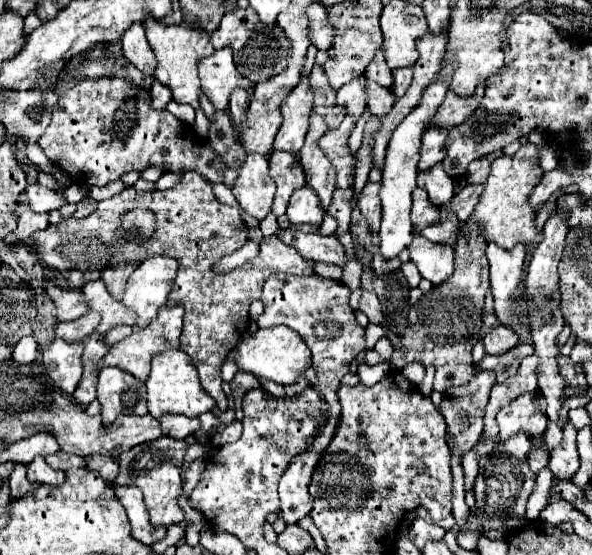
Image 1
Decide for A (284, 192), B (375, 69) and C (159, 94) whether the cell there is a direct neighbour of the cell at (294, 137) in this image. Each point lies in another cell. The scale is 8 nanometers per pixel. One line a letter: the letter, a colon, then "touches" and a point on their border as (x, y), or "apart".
A: touches (285, 150)
B: apart
C: apart

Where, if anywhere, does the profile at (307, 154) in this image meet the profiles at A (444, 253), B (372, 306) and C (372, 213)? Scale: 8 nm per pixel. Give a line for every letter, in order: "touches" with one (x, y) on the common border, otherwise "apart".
A: apart
B: apart
C: apart

